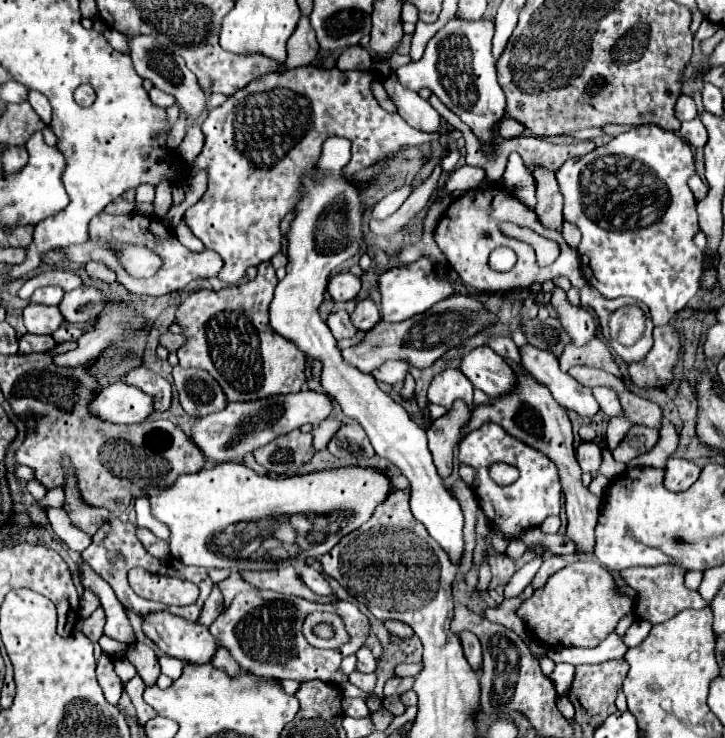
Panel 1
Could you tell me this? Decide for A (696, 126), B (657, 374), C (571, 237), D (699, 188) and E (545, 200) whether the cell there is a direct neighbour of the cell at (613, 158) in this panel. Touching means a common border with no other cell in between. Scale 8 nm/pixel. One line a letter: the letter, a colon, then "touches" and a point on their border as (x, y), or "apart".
A: touches (685, 141)
B: touches (663, 325)
C: touches (577, 227)
D: touches (691, 189)
E: touches (561, 194)

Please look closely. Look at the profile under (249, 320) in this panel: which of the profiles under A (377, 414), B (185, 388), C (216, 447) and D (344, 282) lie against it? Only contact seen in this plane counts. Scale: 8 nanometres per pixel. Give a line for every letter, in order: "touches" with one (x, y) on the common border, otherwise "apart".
A: touches (286, 339)
B: touches (209, 375)
C: touches (266, 397)
D: apart

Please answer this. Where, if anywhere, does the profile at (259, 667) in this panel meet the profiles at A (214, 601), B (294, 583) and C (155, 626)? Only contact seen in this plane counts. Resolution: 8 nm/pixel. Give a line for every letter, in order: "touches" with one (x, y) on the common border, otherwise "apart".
A: touches (222, 605)
B: touches (257, 587)
C: touches (213, 636)

